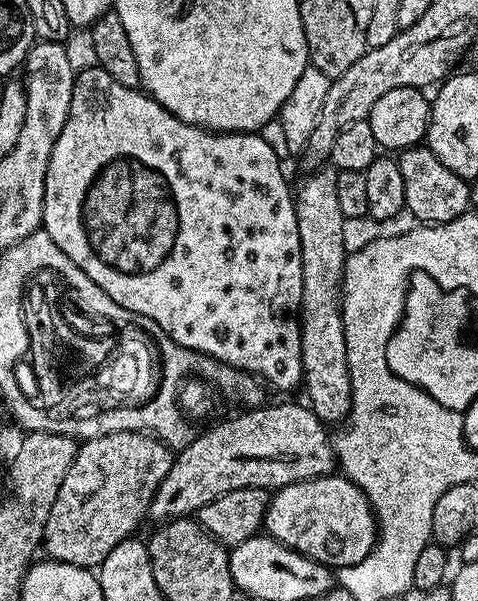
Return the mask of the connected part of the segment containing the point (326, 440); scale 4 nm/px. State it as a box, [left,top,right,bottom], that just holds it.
[148,402,335,524]

